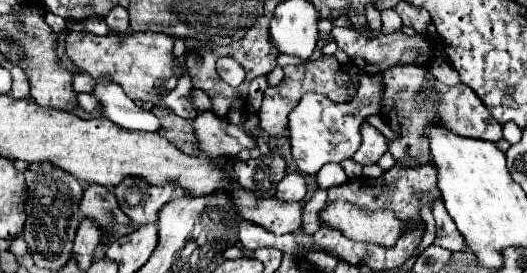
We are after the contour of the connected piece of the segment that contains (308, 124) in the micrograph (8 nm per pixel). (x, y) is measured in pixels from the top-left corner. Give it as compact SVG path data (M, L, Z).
M382 73L378 77L362 75L358 93L352 101L335 103L326 95L306 93L300 103L288 115L288 137L292 145L292 157L304 175L316 175L324 163L340 163L356 153L360 147L360 125L364 117L377 115L382 107Z

